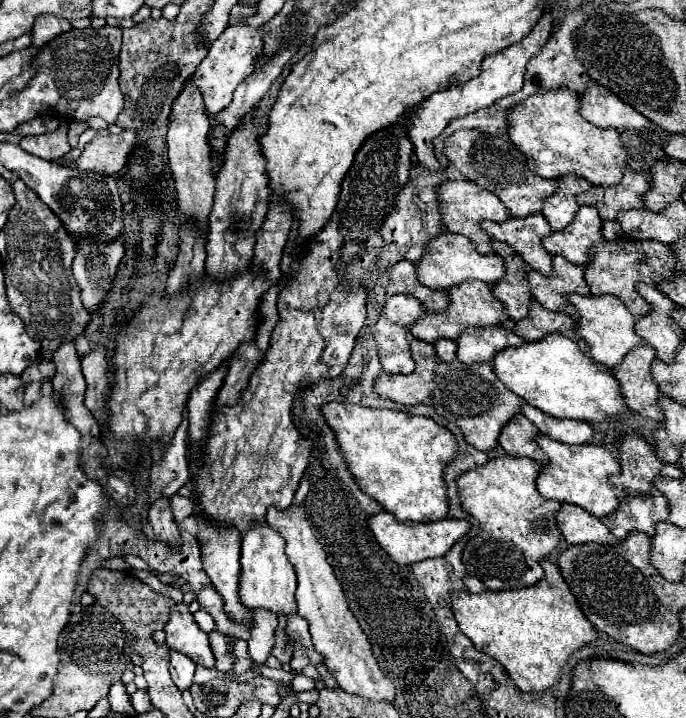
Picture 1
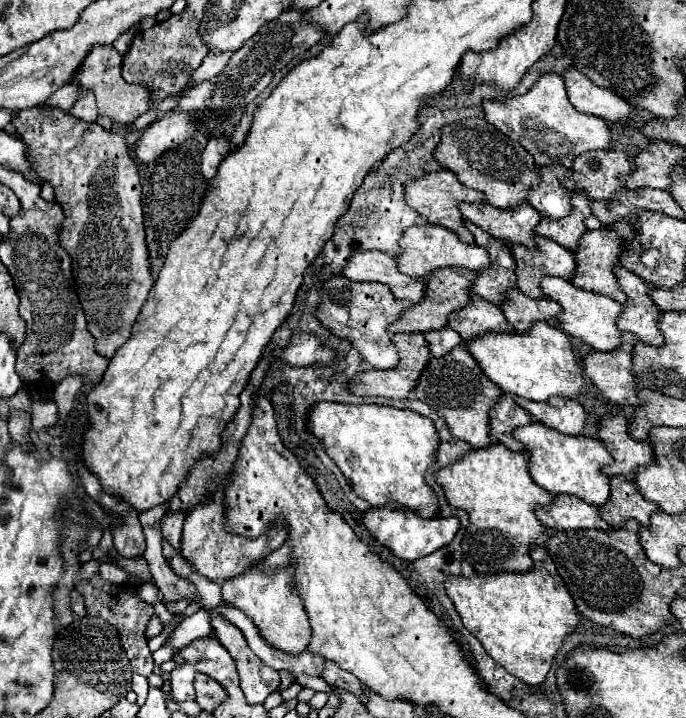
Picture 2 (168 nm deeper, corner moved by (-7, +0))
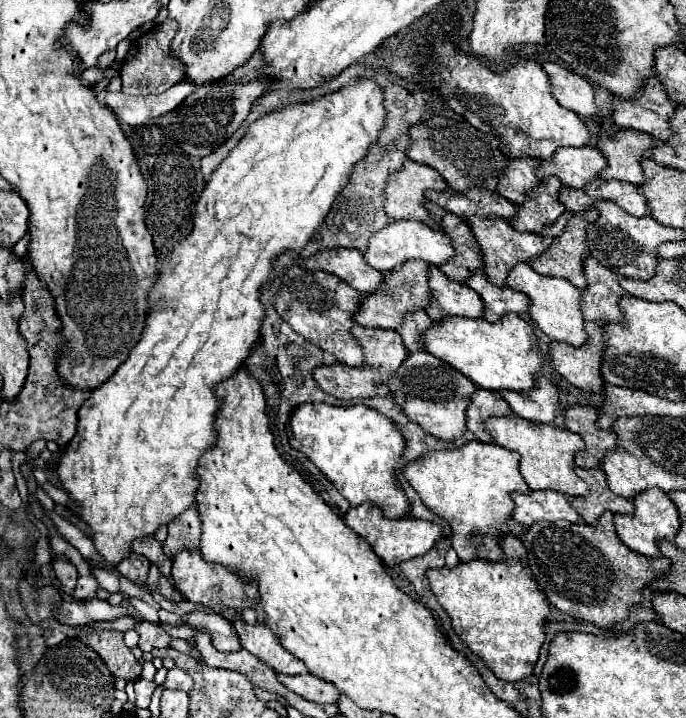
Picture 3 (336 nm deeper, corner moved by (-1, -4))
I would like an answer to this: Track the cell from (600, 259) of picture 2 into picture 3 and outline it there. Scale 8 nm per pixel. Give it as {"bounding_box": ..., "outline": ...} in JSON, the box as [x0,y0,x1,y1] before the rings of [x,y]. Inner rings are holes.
{"bounding_box":[531,215,589,289],"outline":[[[573,215],[565,233],[555,237],[549,243],[549,251],[531,263],[531,267],[547,277],[561,277],[571,281],[575,287],[585,289],[585,257],[589,257],[589,249],[585,245],[589,221],[583,215]]]}

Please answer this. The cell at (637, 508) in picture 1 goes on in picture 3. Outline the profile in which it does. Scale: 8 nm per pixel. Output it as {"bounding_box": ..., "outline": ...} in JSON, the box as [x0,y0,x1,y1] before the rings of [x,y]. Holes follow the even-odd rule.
{"bounding_box":[571,467,633,525],"outline":[[[575,467],[575,471],[585,483],[589,483],[591,493],[585,497],[573,497],[571,505],[589,525],[597,525],[599,517],[605,511],[621,513],[621,515],[633,513],[633,501],[619,497],[619,495],[613,495],[613,491],[609,491],[609,487],[607,487],[607,477],[601,469],[579,469],[579,467]]]}

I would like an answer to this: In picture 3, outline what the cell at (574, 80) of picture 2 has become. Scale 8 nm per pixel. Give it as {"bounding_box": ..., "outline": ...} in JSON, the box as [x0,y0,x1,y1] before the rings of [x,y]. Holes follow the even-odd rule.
{"bounding_box":[543,63,599,117],"outline":[[[545,63],[543,69],[551,77],[553,97],[559,105],[581,117],[595,117],[599,113],[595,105],[595,91],[587,79],[577,77],[573,71],[557,63]]]}

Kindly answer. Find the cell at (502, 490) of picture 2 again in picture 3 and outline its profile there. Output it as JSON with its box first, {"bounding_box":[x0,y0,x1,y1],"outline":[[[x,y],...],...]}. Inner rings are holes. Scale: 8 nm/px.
{"bounding_box":[403,441,531,563],"outline":[[[469,441],[463,447],[449,449],[449,451],[435,451],[433,455],[425,455],[425,459],[419,459],[403,469],[407,481],[413,485],[413,489],[421,495],[423,503],[431,507],[433,513],[443,517],[451,529],[453,529],[453,549],[457,551],[459,559],[463,563],[475,561],[475,559],[489,559],[489,561],[503,561],[505,553],[501,549],[501,537],[505,535],[507,521],[513,517],[513,497],[511,493],[531,493],[527,483],[521,479],[519,473],[519,455],[503,449],[493,443],[481,443],[481,441]]]}

